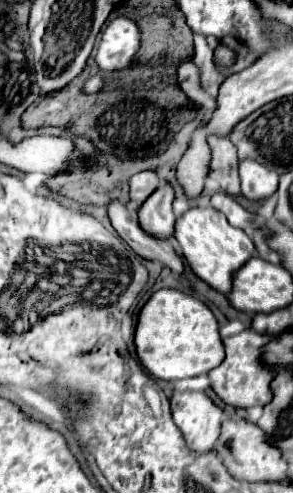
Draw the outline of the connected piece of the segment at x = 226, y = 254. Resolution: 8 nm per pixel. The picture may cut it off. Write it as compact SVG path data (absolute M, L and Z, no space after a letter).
M190 207L182 217L176 219L174 237L180 243L182 257L186 259L190 271L220 293L230 289L230 275L254 255L254 243L248 233L232 227L228 219L214 207Z

